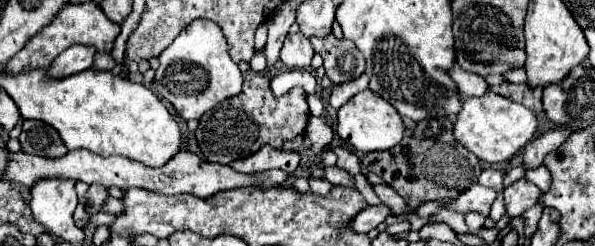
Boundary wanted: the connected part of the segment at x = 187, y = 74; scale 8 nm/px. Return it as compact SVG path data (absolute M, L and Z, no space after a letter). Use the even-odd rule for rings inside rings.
M194 20L160 54L160 66L156 70L154 88L180 112L182 118L190 120L200 118L218 102L238 96L242 92L242 82L242 72L238 64L228 56L226 38L218 24L208 20Z

